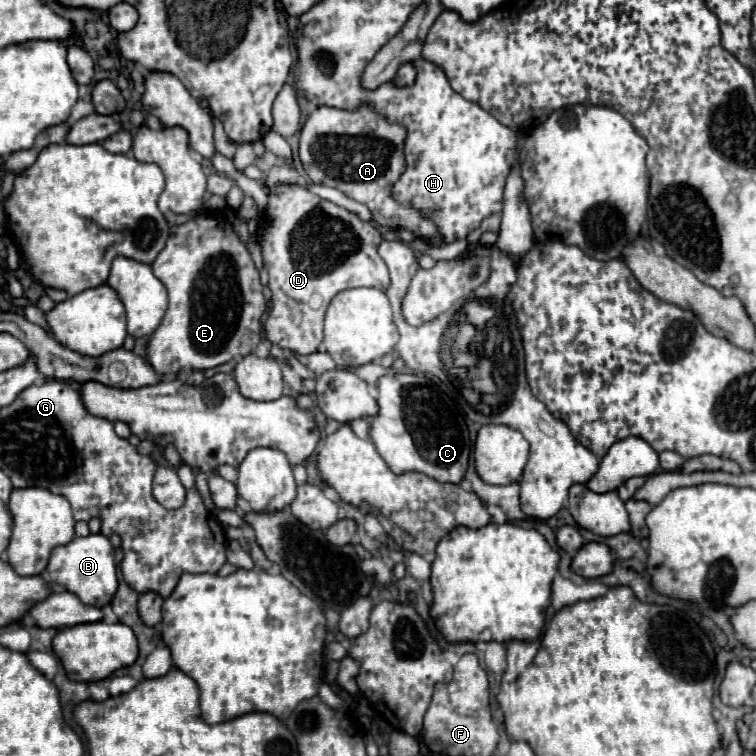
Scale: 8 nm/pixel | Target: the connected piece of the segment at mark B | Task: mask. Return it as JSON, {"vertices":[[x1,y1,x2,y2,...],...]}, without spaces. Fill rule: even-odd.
{"vertices":[[88,534,76,536,66,546,56,546,50,554,46,574,52,582,64,586,68,592,74,592,84,604,94,604,98,608,106,606,118,588,114,548,110,538,104,534]]}

